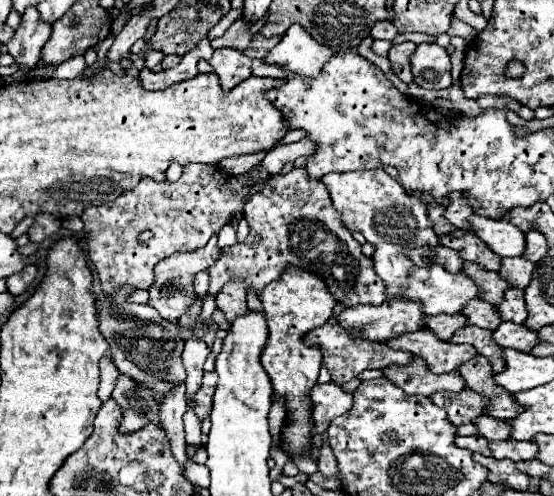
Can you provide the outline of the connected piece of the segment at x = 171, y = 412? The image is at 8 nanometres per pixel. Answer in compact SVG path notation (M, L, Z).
M180 384L164 398L164 402L160 406L160 424L166 430L174 458L178 460L178 464L182 466L182 472L186 474L186 462L190 458L186 454L186 438L184 438L184 424L182 424L184 408L186 408L184 384Z

